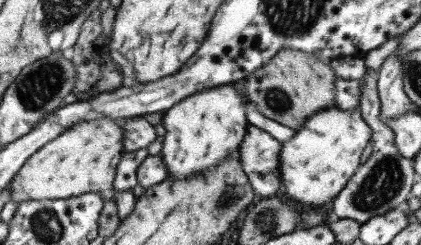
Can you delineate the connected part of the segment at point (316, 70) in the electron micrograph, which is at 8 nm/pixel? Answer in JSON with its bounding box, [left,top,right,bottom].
[244,49,335,130]

